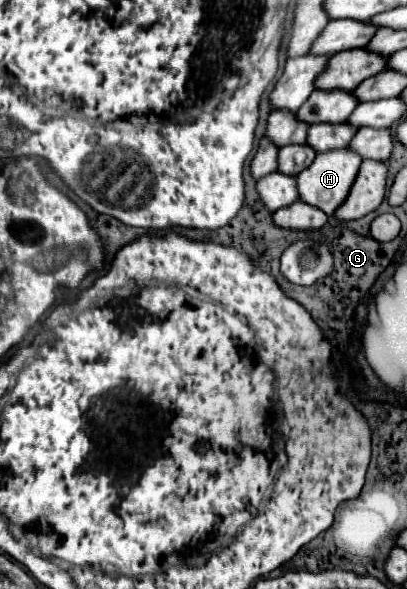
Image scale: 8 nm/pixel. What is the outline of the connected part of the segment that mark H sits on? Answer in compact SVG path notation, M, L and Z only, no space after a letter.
M350 147L318 153L314 163L298 175L300 199L304 203L320 207L326 215L334 215L334 211L344 203L346 195L350 195L350 187L354 185L354 179L360 171L360 165L362 165L362 157L356 151L352 151Z

